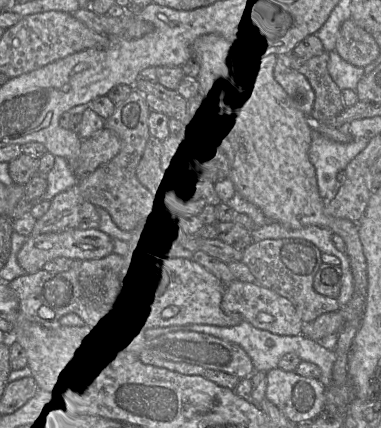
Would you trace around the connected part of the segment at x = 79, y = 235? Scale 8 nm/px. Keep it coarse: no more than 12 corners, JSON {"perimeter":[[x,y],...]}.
{"perimeter":[[97,229],[29,236],[17,254],[28,274],[56,258],[96,260],[113,254]]}

